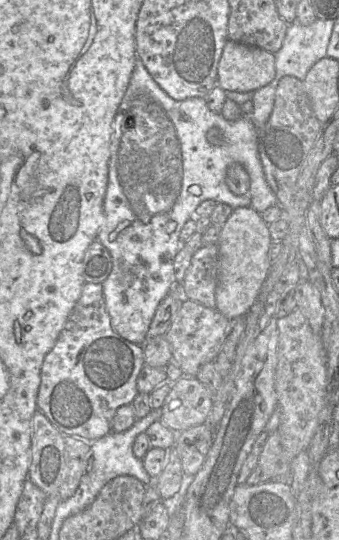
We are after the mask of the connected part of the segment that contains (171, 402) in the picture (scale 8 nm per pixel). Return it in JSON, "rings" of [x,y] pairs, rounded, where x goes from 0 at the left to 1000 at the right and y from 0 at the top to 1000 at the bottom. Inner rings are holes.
{"rings":[[[537,696],[501,711],[466,778],[516,802],[611,783],[631,730],[578,698]]]}

